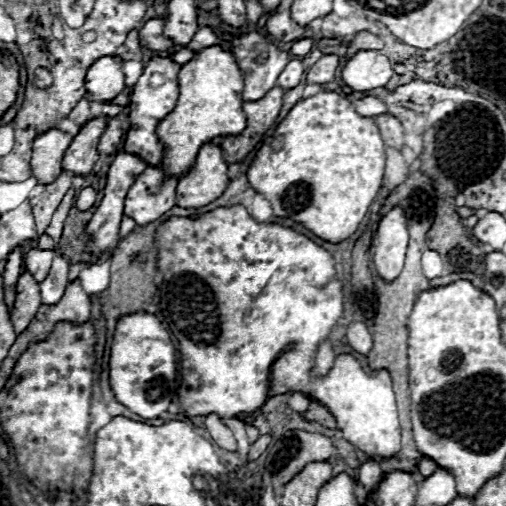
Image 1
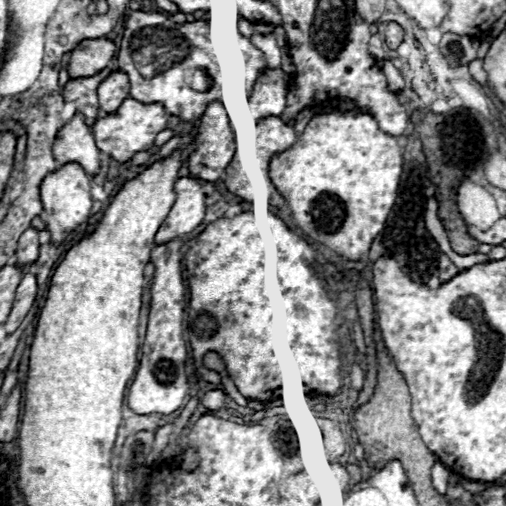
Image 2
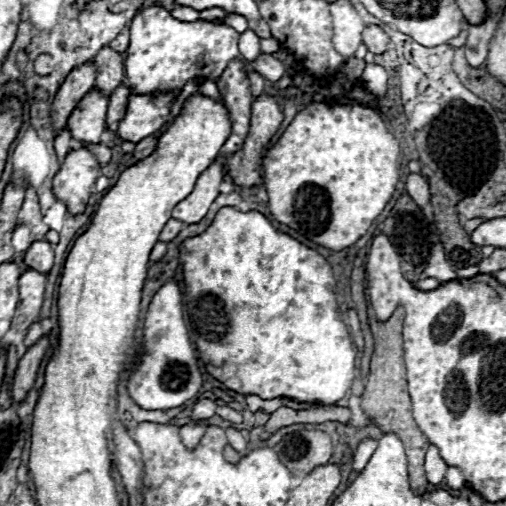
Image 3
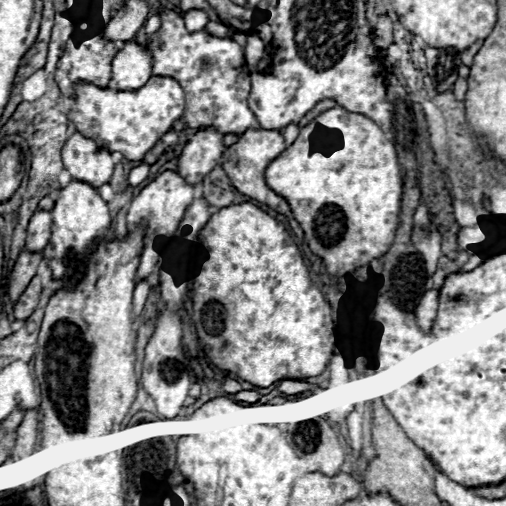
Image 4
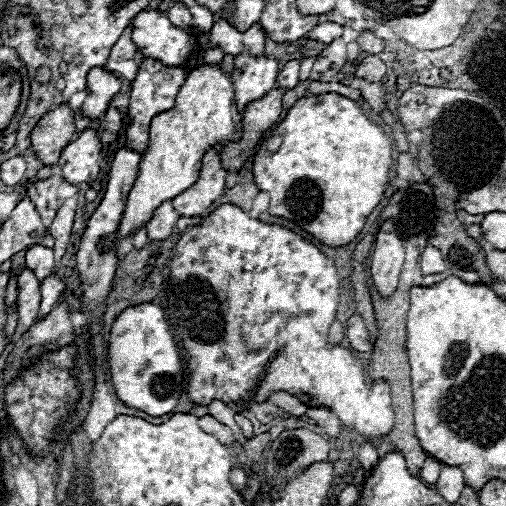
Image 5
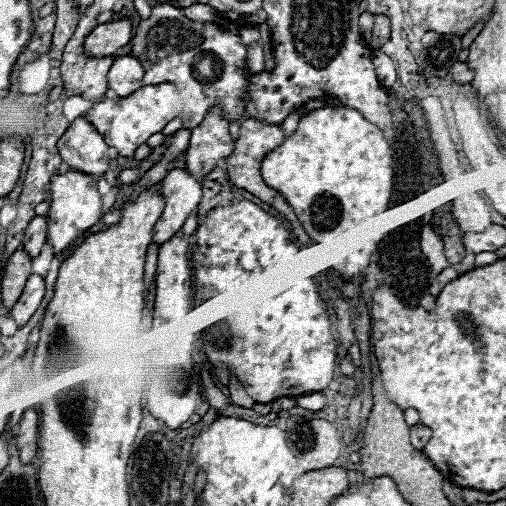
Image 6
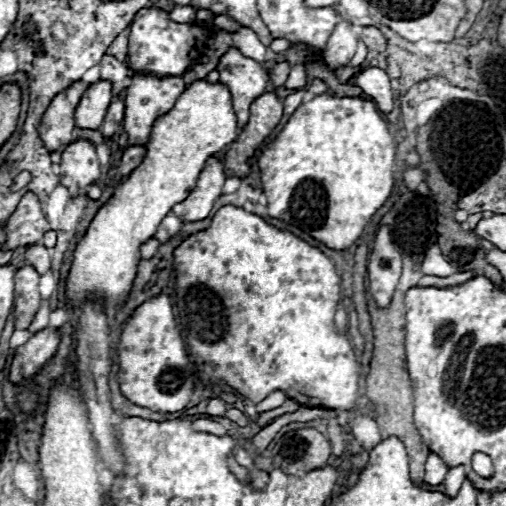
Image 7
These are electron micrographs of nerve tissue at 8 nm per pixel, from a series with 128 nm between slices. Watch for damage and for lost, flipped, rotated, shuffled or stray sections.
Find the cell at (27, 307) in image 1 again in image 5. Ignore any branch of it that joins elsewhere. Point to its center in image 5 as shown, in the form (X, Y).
(28, 303)

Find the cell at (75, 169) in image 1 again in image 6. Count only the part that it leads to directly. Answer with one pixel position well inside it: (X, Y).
(75, 204)

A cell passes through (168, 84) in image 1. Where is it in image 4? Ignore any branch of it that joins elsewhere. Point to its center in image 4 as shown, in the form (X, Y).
(129, 124)

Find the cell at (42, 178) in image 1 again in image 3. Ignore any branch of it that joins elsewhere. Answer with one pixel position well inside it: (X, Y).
(81, 81)

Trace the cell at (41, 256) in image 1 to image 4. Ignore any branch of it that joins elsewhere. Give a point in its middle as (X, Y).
(39, 232)

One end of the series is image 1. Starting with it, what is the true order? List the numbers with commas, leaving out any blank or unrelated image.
1, 5, 7, 3, 2, 6, 4

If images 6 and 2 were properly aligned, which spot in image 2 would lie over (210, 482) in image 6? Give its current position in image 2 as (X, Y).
(194, 472)

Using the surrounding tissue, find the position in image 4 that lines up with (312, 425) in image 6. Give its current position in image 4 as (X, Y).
(313, 428)

